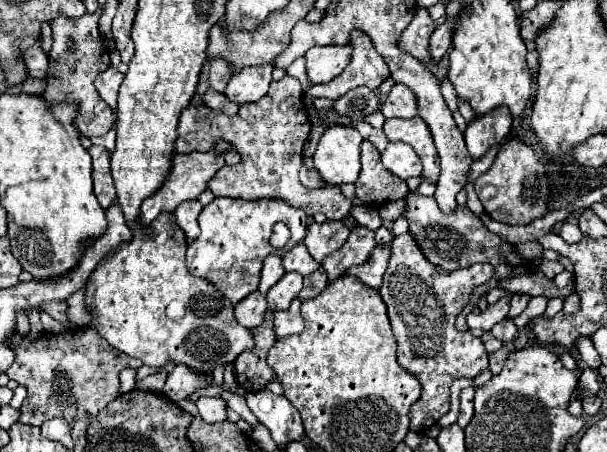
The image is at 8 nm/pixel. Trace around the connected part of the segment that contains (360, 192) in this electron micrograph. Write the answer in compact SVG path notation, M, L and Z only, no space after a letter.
M368 140L362 142L362 172L354 186L356 186L356 196L362 202L370 202L370 204L400 200L408 194L406 182L390 174L382 166L380 152Z

